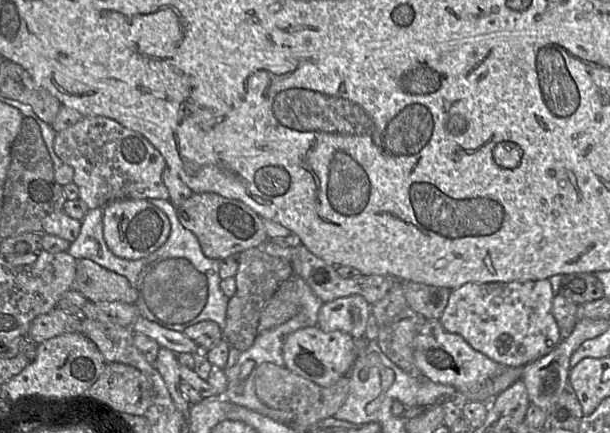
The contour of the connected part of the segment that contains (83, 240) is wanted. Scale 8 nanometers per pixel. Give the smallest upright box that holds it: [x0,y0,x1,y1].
[68,199,228,332]

